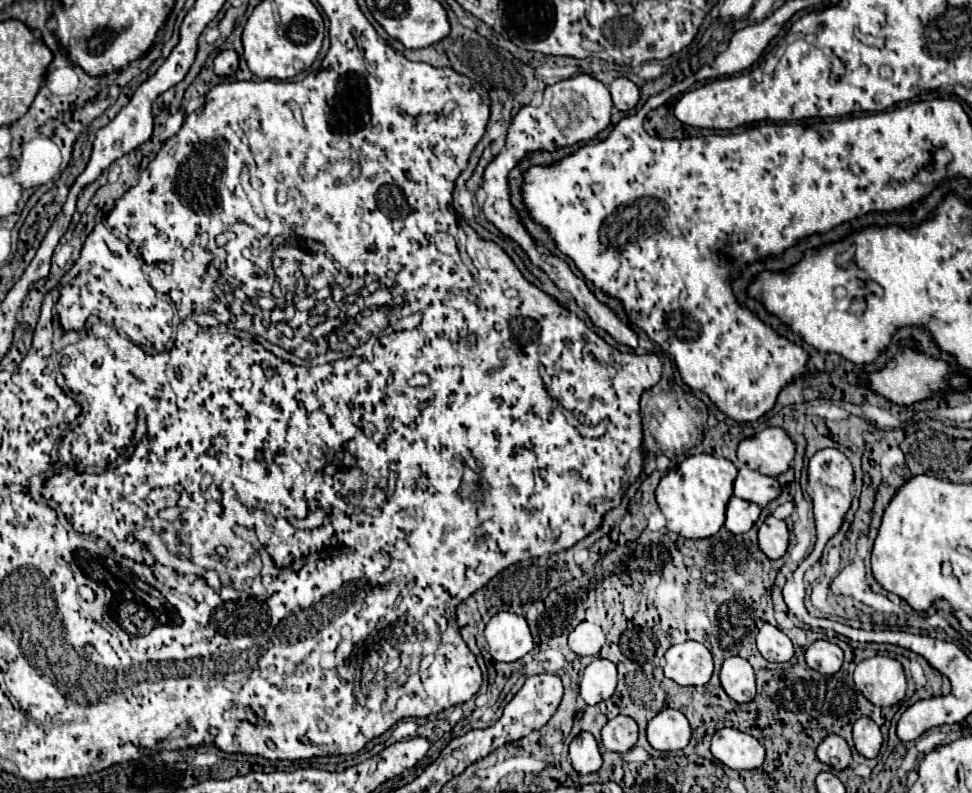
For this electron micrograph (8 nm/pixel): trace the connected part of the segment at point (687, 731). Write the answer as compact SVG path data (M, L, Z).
M664 709L648 723L648 743L658 751L684 749L690 737L692 729L688 719L676 709Z

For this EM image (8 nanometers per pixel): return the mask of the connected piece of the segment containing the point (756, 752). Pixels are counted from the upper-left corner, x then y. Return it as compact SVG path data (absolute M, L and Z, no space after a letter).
M718 729L712 737L712 755L730 769L758 769L764 763L764 747L738 729Z

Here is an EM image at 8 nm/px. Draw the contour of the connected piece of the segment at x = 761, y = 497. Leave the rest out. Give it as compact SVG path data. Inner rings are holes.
M746 465L738 467L738 475L734 479L734 497L752 501L758 507L766 507L778 495L780 495L780 485L774 477L766 477Z

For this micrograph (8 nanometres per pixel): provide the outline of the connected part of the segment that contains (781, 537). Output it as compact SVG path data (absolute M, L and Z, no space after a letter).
M768 515L758 529L758 545L768 559L780 559L788 549L788 527L784 521Z

